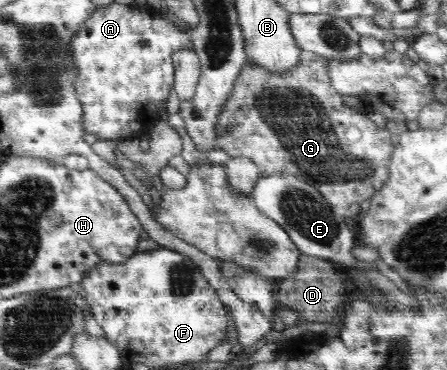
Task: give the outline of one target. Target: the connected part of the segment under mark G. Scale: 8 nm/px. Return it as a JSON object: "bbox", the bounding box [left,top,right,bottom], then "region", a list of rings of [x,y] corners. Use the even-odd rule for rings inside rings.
{"bbox":[215,51,395,212],"region":[[[302,51],[300,62],[286,74],[275,74],[246,61],[232,92],[215,124],[216,146],[228,157],[253,161],[261,175],[287,172],[315,186],[335,209],[344,212],[351,204],[369,200],[389,178],[389,164],[395,146],[386,127],[378,127],[364,111],[350,108],[342,101],[329,78],[328,59]]]}

